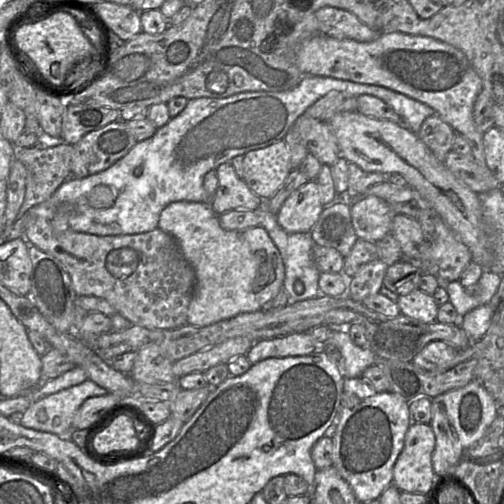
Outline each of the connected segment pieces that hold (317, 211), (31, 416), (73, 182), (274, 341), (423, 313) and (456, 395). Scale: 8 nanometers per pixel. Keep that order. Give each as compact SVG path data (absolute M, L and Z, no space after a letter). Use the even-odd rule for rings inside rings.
M310 180L286 199L277 221L288 233L310 233L323 209L319 186L315 180Z
M87 379L79 385L32 403L24 412L20 425L57 436L67 436L72 430L73 418L82 404L88 398L105 396L108 393L106 389ZM40 409L45 409L47 412L47 420L44 423L37 420Z
M305 76L296 87L283 92L250 91L225 98L201 97L190 99L179 115L171 118L164 126L158 128L151 138L137 142L124 157L108 169L85 178L70 176L50 198L31 207L11 227L6 228L1 240L7 242L16 238L24 238L26 229L37 219L52 221L59 210L68 210L69 227L76 232L97 236L132 235L150 232L158 228L160 213L170 203L178 201L211 203L203 187L204 176L209 171L216 170L223 163L231 162L236 156L265 148L281 140L284 141L286 134L296 120L320 98L332 91L353 96L366 94L383 100L400 116L402 124L415 134L418 134L427 117L436 114L430 106L383 86L360 84L323 76Z
M301 332L257 341L248 350L246 357L251 364L256 364L269 358L305 356L315 351L316 345L310 332Z
M416 289L407 295L400 295L397 304L401 313L423 323L432 323L437 320L438 309L433 295Z
M473 380L467 385L447 391L432 399L432 421L436 444L432 454L433 470L437 476L453 472L465 449L478 441L494 421L497 403L483 384Z

